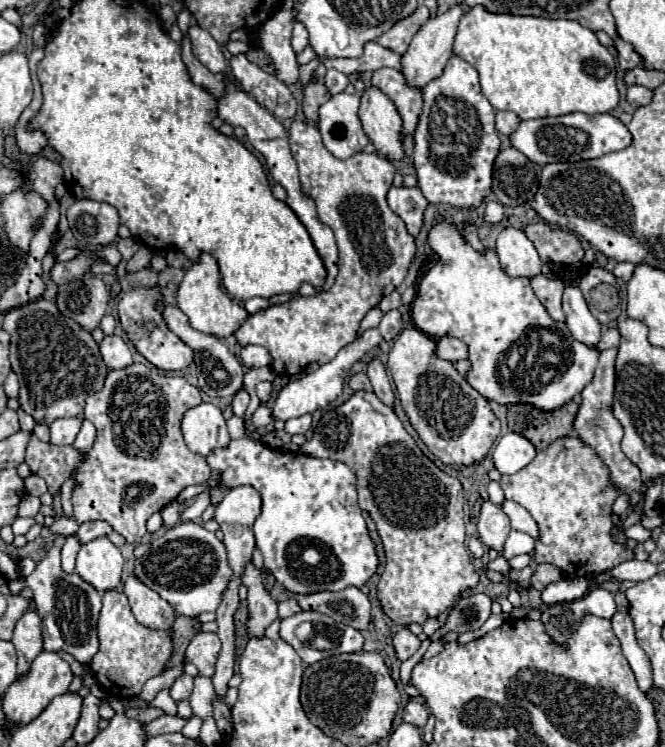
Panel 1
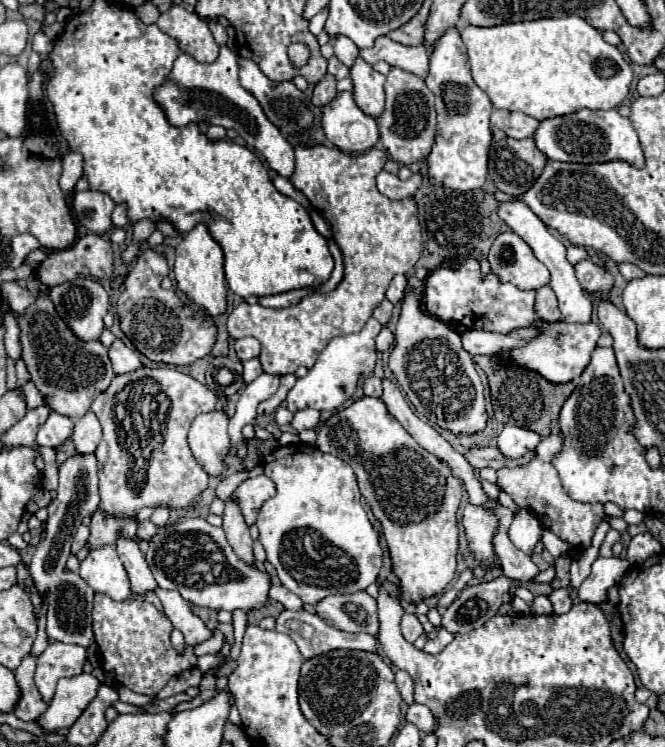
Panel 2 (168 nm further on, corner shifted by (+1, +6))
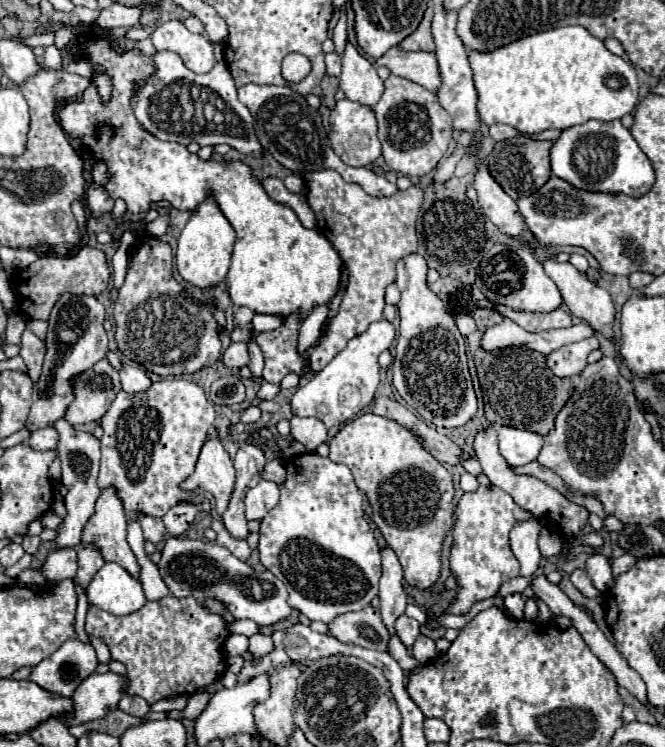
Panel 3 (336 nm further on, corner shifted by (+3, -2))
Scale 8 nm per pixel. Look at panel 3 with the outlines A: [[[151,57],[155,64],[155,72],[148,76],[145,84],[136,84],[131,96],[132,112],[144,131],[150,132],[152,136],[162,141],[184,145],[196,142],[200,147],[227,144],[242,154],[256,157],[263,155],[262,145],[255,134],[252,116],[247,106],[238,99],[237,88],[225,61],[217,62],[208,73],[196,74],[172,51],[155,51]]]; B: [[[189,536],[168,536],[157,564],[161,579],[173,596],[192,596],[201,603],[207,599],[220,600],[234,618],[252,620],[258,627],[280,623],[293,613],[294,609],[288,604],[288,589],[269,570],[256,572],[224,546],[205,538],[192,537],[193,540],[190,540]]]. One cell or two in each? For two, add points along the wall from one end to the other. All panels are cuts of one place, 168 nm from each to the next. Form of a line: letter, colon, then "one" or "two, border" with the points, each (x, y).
A: one
B: one

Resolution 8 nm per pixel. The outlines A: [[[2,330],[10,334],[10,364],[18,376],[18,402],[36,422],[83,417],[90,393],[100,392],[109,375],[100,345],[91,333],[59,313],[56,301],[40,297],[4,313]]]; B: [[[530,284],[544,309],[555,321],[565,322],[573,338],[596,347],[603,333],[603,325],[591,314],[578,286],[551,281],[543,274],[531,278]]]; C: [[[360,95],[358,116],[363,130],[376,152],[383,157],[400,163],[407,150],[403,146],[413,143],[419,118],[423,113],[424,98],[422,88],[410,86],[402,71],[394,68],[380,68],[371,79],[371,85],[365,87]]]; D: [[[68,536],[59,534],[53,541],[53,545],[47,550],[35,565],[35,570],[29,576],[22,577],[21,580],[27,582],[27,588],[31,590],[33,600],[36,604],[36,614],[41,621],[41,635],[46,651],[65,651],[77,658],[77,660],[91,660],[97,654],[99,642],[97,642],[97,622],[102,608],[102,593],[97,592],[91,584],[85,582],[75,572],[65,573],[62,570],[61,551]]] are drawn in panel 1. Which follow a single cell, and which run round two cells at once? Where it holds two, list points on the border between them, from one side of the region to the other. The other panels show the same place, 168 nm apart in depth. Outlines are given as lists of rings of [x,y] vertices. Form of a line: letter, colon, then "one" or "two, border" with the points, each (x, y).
A: one
B: two, border (565, 286), (562, 289), (561, 295), (561, 309), (564, 320)
C: two, border (371, 85), (377, 86), (392, 101), (401, 121), (400, 131), (407, 143)
D: one

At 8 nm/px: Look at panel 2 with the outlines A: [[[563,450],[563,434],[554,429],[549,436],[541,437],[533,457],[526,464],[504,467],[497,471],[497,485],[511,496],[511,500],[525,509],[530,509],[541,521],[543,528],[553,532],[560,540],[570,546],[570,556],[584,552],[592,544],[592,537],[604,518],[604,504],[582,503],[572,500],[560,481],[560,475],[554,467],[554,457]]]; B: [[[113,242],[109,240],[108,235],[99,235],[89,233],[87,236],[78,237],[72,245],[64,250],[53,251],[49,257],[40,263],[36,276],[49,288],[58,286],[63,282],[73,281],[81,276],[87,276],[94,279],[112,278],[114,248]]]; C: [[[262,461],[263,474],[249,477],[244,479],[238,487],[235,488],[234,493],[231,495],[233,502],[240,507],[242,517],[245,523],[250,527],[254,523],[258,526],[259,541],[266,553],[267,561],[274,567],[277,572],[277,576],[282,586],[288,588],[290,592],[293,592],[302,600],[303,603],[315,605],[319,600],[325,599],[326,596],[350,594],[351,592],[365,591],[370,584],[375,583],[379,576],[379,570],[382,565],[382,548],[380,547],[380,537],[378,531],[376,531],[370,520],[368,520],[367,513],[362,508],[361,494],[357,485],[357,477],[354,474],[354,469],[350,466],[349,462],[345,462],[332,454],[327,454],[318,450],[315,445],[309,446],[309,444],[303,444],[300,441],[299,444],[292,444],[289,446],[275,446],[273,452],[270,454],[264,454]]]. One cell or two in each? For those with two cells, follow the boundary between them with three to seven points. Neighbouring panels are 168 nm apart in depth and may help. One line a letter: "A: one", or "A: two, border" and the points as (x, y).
A: one
B: one
C: two, border (263, 474), (273, 483), (275, 491), (257, 511), (255, 522)

